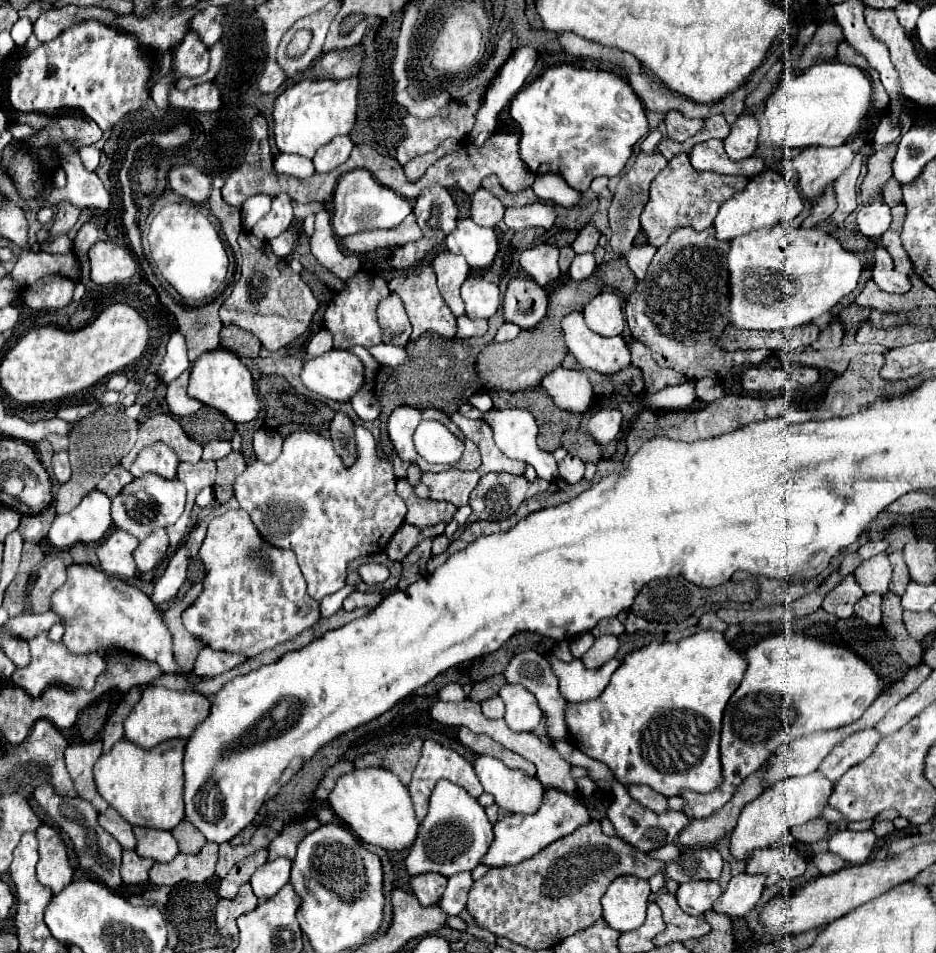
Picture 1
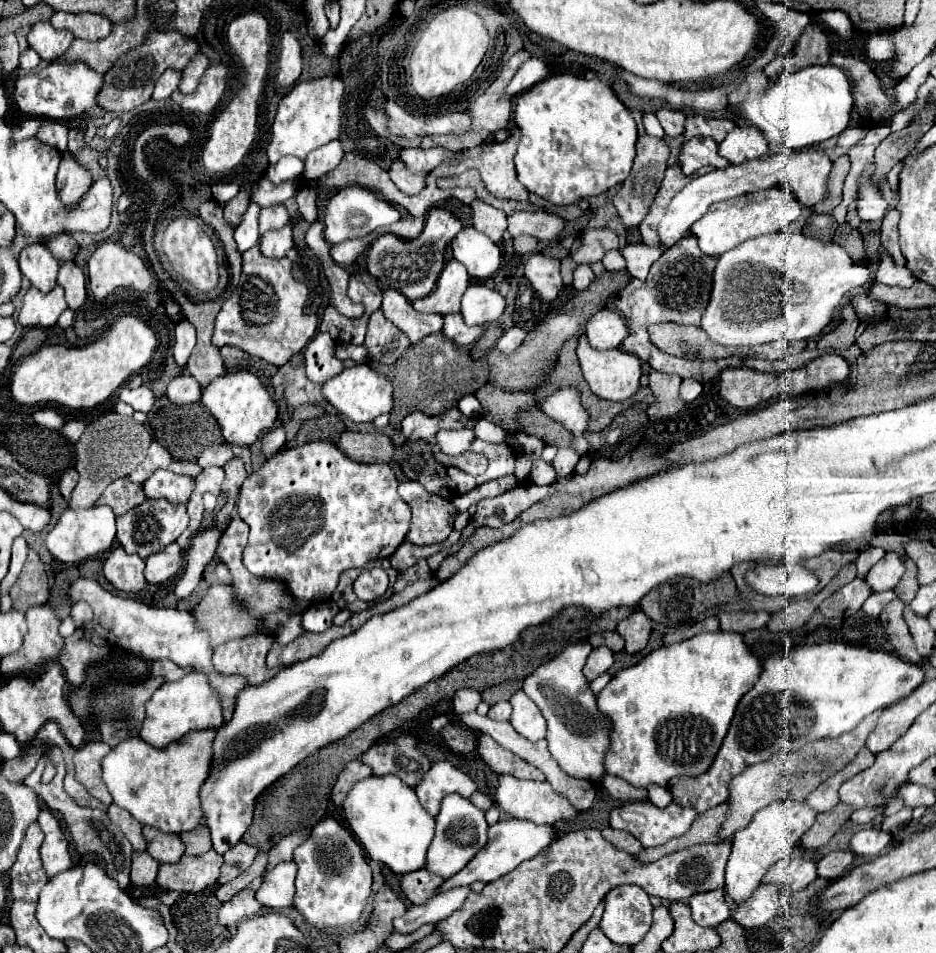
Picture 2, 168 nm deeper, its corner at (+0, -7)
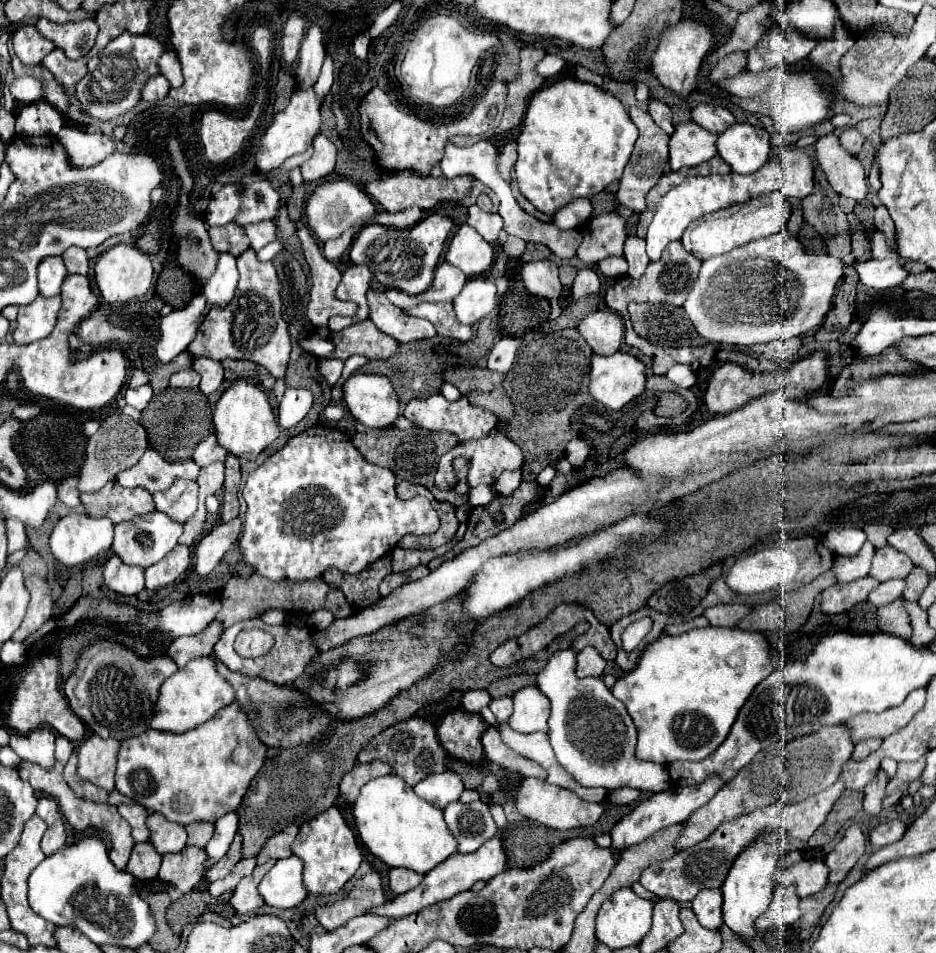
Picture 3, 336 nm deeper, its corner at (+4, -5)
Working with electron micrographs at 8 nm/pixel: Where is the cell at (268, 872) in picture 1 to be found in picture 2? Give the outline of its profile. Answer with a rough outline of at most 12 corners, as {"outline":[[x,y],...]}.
{"outline":[[295,862],[263,874],[255,898],[265,908],[289,908]]}

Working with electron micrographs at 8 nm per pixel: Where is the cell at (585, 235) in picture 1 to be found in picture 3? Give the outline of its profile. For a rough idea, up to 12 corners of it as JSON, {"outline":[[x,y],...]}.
{"outline":[[617,212],[587,222],[577,258],[595,266],[623,256],[625,218]]}

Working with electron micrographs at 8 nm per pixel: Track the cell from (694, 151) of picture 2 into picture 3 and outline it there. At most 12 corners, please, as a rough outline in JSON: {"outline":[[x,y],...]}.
{"outline":[[681,122],[669,142],[671,170],[717,154],[717,134]]}

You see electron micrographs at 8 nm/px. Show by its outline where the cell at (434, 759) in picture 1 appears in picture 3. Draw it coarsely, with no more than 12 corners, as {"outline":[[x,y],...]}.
{"outline":[[455,772],[431,774],[413,786],[423,800],[445,808],[459,800],[463,782]]}

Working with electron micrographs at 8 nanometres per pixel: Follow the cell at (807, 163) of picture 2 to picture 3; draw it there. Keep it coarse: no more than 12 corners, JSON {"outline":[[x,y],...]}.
{"outline":[[785,148],[753,174],[691,176],[659,202],[647,230],[657,262],[707,212],[815,188],[813,160]]}

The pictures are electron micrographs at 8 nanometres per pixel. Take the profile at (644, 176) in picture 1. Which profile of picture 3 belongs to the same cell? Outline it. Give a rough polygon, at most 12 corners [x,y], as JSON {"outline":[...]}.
{"outline":[[647,110],[629,116],[639,138],[617,200],[641,212],[667,164],[669,136]]}

